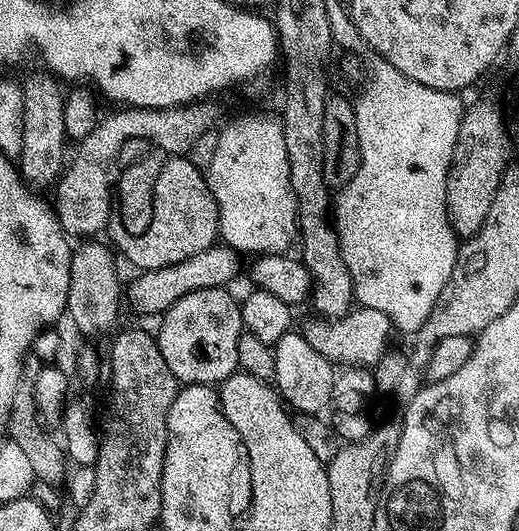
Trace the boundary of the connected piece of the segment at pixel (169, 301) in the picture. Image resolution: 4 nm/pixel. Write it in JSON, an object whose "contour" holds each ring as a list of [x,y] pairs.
{"contour":[[[218,242],[212,248],[200,250],[200,254],[192,254],[192,258],[184,258],[184,262],[176,262],[172,266],[164,266],[153,270],[142,270],[137,273],[131,284],[124,288],[124,300],[131,304],[142,316],[161,317],[176,301],[184,298],[184,294],[192,294],[192,290],[205,288],[226,288],[238,276],[239,253],[225,244]]]}

